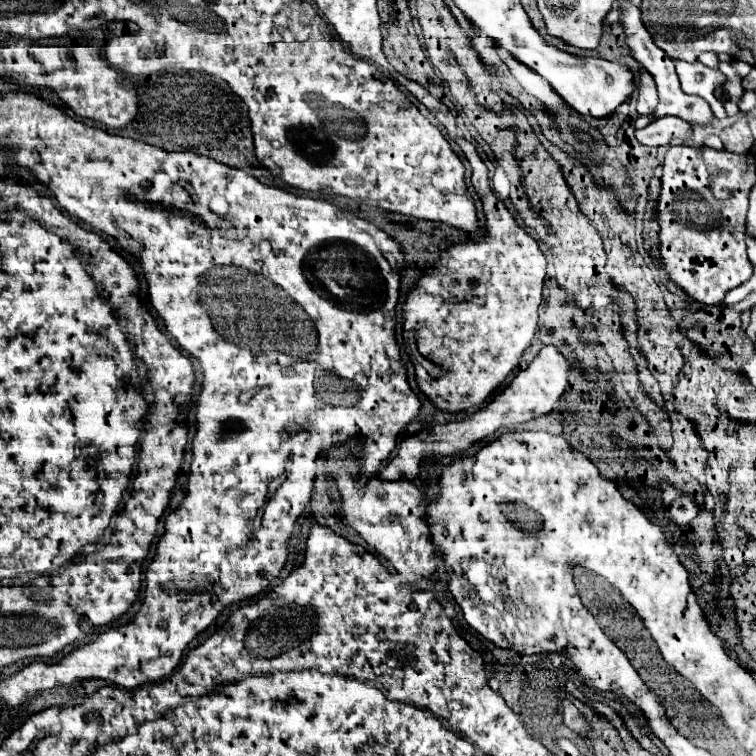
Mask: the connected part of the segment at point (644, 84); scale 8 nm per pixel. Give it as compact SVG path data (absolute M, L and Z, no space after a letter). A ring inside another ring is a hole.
M640 68L640 88L638 88L638 112L640 114L652 114L658 106L656 98L656 82L652 82L652 76L648 70Z

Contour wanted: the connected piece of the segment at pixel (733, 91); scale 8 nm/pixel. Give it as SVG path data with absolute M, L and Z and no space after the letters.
M720 62L718 66L720 72L724 72L724 76L728 78L726 84L724 84L724 90L728 94L728 98L738 104L742 100L742 94L744 94L744 88L742 88L742 82L740 82L740 76L730 68L730 62Z

